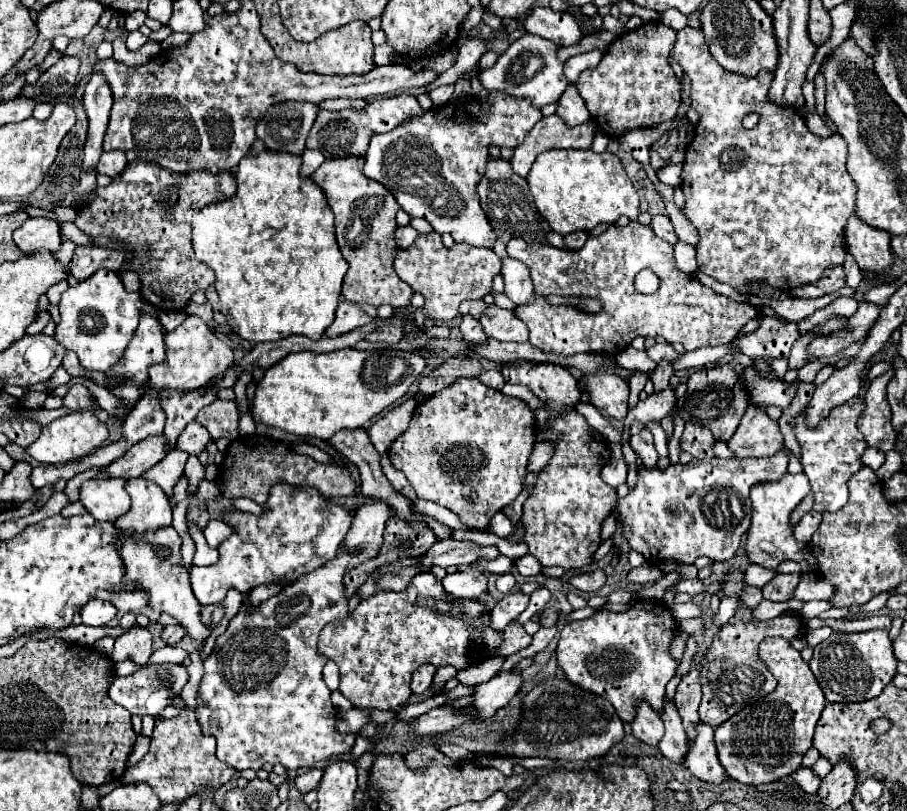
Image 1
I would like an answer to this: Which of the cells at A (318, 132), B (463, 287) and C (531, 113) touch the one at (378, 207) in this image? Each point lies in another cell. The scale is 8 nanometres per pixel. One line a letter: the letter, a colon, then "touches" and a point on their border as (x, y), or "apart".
A: touches (344, 157)
B: touches (396, 272)
C: touches (380, 184)

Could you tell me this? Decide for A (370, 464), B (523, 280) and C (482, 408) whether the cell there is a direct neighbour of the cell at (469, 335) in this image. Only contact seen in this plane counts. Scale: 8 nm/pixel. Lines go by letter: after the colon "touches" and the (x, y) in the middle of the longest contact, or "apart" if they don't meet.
A: apart
B: apart
C: apart

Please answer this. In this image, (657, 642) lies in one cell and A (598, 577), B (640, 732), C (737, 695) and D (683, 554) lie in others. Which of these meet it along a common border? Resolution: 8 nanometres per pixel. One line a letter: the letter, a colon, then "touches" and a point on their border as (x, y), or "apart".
A: apart
B: touches (649, 705)
C: apart
D: apart

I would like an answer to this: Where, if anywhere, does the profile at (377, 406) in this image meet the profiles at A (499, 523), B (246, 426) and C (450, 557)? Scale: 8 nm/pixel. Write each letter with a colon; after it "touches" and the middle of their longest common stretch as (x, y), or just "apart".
A: apart
B: touches (252, 416)
C: apart

